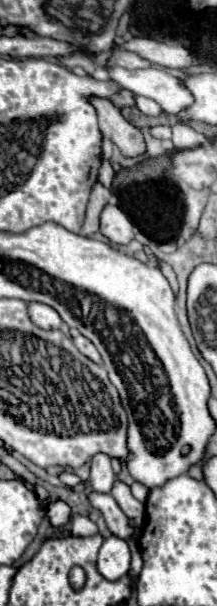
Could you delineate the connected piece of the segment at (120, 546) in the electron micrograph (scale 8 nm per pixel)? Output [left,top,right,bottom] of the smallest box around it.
[97,535,131,581]

